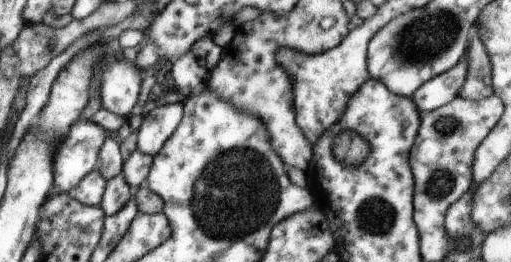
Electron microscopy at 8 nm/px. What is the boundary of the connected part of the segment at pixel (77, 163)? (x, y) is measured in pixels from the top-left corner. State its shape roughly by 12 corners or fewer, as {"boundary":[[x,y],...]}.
{"boundary":[[79,118],[53,157],[49,195],[95,168],[105,132]]}

